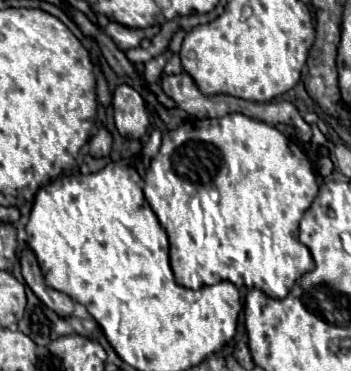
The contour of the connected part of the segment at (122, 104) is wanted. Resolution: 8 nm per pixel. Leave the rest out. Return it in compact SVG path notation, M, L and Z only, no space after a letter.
M122 84L114 90L114 122L118 132L124 138L138 140L146 134L148 128L148 110L144 104L144 98L138 90L134 90L128 84Z

